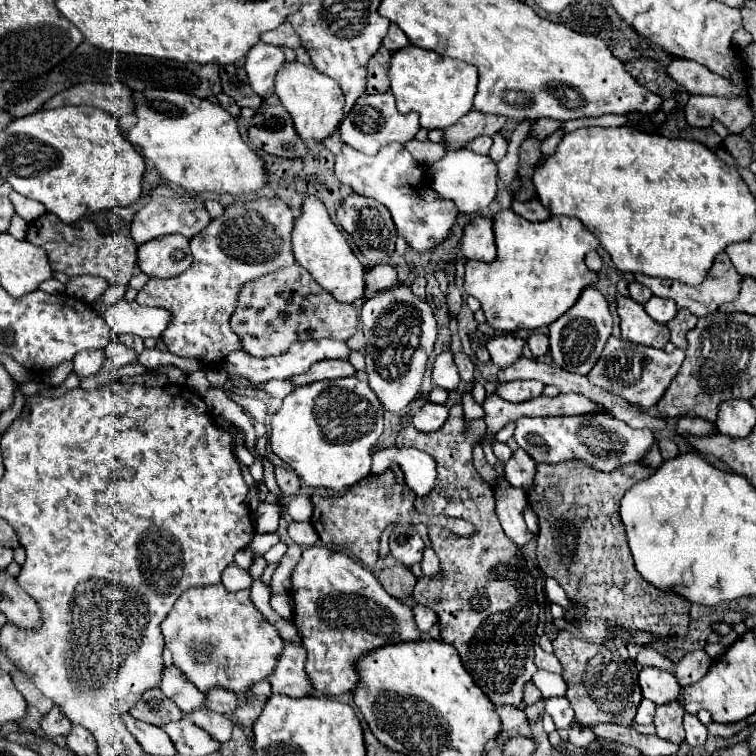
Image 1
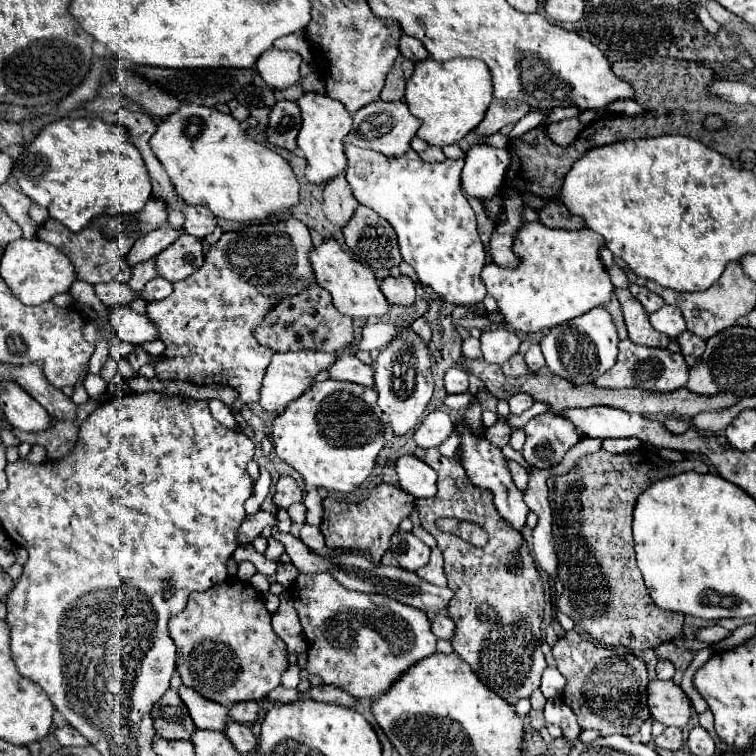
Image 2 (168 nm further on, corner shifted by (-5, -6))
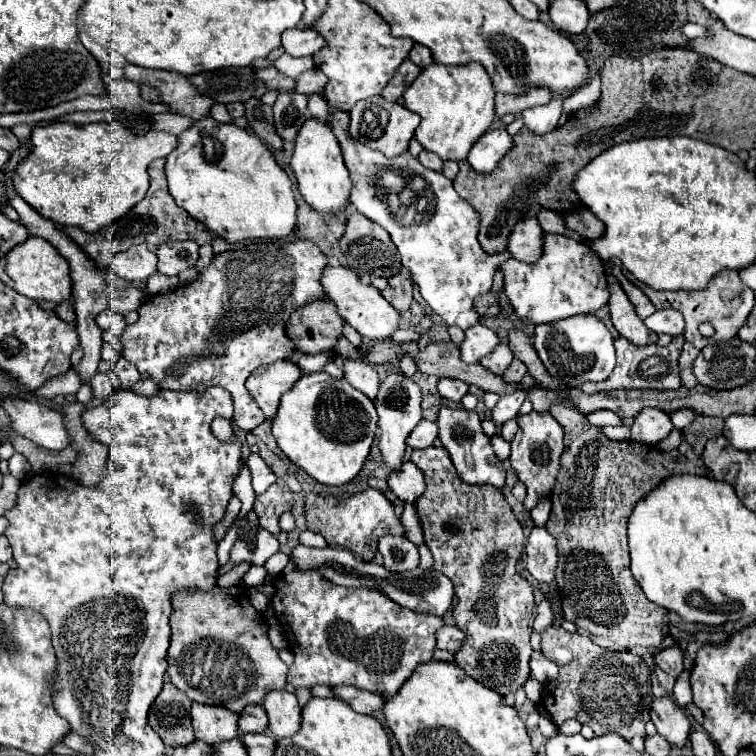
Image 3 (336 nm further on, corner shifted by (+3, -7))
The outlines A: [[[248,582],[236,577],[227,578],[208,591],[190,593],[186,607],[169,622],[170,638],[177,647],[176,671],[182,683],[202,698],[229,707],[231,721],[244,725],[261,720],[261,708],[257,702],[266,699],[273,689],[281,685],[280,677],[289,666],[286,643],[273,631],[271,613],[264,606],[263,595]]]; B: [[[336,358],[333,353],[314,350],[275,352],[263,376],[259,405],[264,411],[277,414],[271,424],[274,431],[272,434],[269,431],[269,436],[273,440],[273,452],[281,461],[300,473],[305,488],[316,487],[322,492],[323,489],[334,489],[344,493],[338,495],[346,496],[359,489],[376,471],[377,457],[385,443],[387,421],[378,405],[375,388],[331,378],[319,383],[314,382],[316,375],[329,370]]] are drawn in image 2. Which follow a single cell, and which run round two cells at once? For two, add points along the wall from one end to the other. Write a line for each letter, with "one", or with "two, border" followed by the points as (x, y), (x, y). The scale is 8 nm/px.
A: two, border (257, 701), (235, 702), (229, 708)
B: two, border (313, 381), (304, 392), (291, 401), (281, 413), (277, 414)

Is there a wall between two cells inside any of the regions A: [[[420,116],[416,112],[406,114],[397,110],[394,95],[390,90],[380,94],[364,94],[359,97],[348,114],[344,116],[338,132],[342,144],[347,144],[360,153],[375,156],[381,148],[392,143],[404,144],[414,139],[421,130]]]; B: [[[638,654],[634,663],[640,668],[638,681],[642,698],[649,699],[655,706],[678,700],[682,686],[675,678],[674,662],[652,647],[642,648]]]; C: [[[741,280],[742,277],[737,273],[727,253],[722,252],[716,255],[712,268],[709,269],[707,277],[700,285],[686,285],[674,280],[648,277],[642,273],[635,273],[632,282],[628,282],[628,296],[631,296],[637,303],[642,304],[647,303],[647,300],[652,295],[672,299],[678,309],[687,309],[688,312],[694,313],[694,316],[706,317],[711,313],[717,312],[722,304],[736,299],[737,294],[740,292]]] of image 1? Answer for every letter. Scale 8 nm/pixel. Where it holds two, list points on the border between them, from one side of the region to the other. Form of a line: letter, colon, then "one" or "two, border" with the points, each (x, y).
A: one
B: two, border (640, 668), (642, 666), (657, 666), (673, 674)
C: two, border (633, 279), (644, 284), (652, 294)

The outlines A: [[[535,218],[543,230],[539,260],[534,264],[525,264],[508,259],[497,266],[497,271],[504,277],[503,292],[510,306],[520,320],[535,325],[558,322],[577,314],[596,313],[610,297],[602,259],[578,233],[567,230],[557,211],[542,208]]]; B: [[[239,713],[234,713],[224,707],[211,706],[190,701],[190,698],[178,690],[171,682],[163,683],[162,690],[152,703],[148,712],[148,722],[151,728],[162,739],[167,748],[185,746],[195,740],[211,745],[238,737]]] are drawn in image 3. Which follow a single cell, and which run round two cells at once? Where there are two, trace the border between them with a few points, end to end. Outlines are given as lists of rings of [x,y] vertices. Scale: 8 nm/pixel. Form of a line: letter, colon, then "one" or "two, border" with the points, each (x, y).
A: two, border (543, 231), (561, 232), (585, 242)
B: two, border (191, 701), (189, 716), (195, 739)

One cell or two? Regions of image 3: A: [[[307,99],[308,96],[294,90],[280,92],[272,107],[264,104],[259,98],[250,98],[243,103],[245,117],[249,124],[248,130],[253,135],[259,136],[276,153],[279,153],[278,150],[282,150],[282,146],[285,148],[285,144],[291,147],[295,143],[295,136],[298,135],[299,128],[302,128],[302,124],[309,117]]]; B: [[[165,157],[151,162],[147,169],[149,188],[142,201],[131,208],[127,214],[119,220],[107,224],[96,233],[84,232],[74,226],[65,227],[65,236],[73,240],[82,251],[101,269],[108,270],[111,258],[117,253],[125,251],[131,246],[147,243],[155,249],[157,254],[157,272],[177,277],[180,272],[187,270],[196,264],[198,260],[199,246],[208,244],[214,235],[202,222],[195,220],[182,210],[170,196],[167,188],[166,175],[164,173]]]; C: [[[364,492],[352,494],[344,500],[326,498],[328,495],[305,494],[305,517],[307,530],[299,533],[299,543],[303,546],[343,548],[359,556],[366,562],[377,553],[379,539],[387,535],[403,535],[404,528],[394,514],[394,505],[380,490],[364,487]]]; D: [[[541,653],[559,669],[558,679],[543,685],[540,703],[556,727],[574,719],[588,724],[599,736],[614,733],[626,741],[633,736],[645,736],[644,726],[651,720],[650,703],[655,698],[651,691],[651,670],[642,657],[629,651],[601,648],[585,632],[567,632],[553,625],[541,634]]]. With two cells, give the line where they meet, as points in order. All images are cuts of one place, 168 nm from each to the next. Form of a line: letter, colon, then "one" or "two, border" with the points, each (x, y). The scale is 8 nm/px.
A: two, border (271, 107), (275, 133), (284, 144)
B: two, border (199, 245), (193, 239), (175, 239), (161, 243), (155, 249)
C: two, border (307, 529), (319, 533), (328, 545)
D: one

